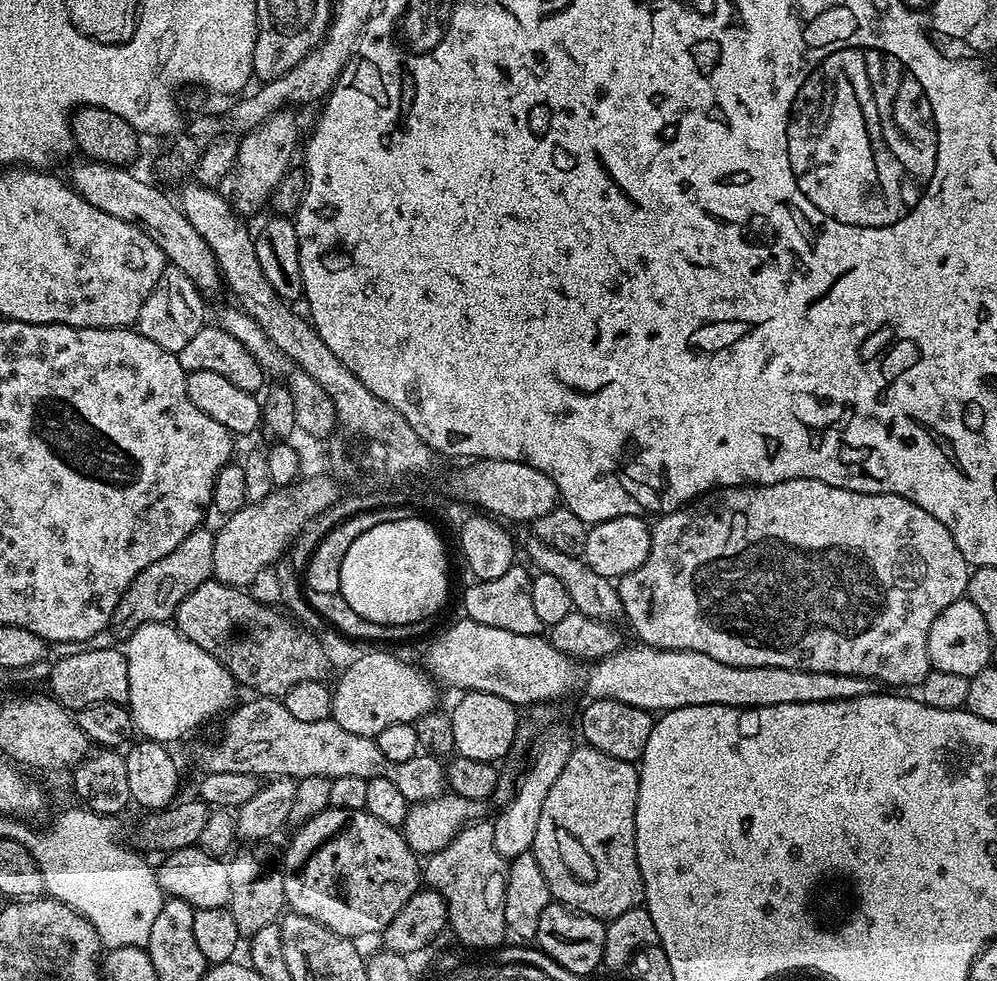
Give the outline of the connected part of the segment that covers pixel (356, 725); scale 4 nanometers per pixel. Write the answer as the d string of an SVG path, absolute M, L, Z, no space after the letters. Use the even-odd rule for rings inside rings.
M366 650L354 666L343 669L332 688L332 715L330 717L342 730L350 730L350 734L362 734L375 738L386 726L398 726L399 724L415 724L418 718L422 718L427 712L433 711L436 704L437 681L428 675L423 667L415 668L407 664L400 656L391 656L388 652L372 652Z

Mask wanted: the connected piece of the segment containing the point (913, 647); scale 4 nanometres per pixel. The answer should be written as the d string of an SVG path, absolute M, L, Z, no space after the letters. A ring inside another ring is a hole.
M798 478L797 480L787 480L777 484L757 484L755 486L741 486L738 488L717 488L704 495L696 497L695 500L687 503L682 508L675 508L673 512L666 512L651 525L652 537L650 538L650 554L646 554L646 562L638 566L638 570L630 570L630 574L619 577L618 587L620 589L620 601L624 607L622 616L632 623L632 628L636 631L636 640L646 644L650 648L665 648L666 650L694 650L698 654L710 654L710 658L718 658L718 662L726 662L726 666L782 666L786 670L810 670L818 674L850 674L851 676L864 676L867 680L884 684L893 684L893 689L908 690L912 685L920 684L922 678L930 671L928 663L928 635L930 626L934 626L934 618L950 606L950 602L961 599L968 591L968 578L970 575L970 565L968 559L958 550L958 542L934 518L934 514L926 514L922 506L911 504L906 498L895 496L894 494L866 494L865 492L855 492L854 490L842 490L838 486L830 486L826 482L818 482L810 478Z

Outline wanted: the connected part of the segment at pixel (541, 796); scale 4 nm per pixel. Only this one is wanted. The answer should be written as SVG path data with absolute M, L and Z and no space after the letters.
M554 728L550 732L544 732L536 740L532 748L532 761L529 762L529 772L521 778L520 784L515 785L511 793L508 805L504 813L497 820L491 821L494 830L494 844L498 846L498 852L507 861L512 861L518 854L526 854L532 851L534 833L538 830L538 817L542 814L542 802L546 802L546 794L550 794L550 786L554 786L554 778L562 774L562 766L566 766L566 760L570 758L574 747L574 741L560 728Z

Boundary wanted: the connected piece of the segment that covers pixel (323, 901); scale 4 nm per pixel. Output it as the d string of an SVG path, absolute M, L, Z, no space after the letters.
M329 806L324 812L314 814L292 833L288 849L282 852L287 907L293 913L305 915L338 935L357 938L368 936L371 932L383 933L394 914L398 914L398 910L402 910L402 906L406 906L406 902L410 902L410 898L421 887L422 864L417 853L404 841L403 831L386 826L386 822L378 822L378 818L368 812Z

